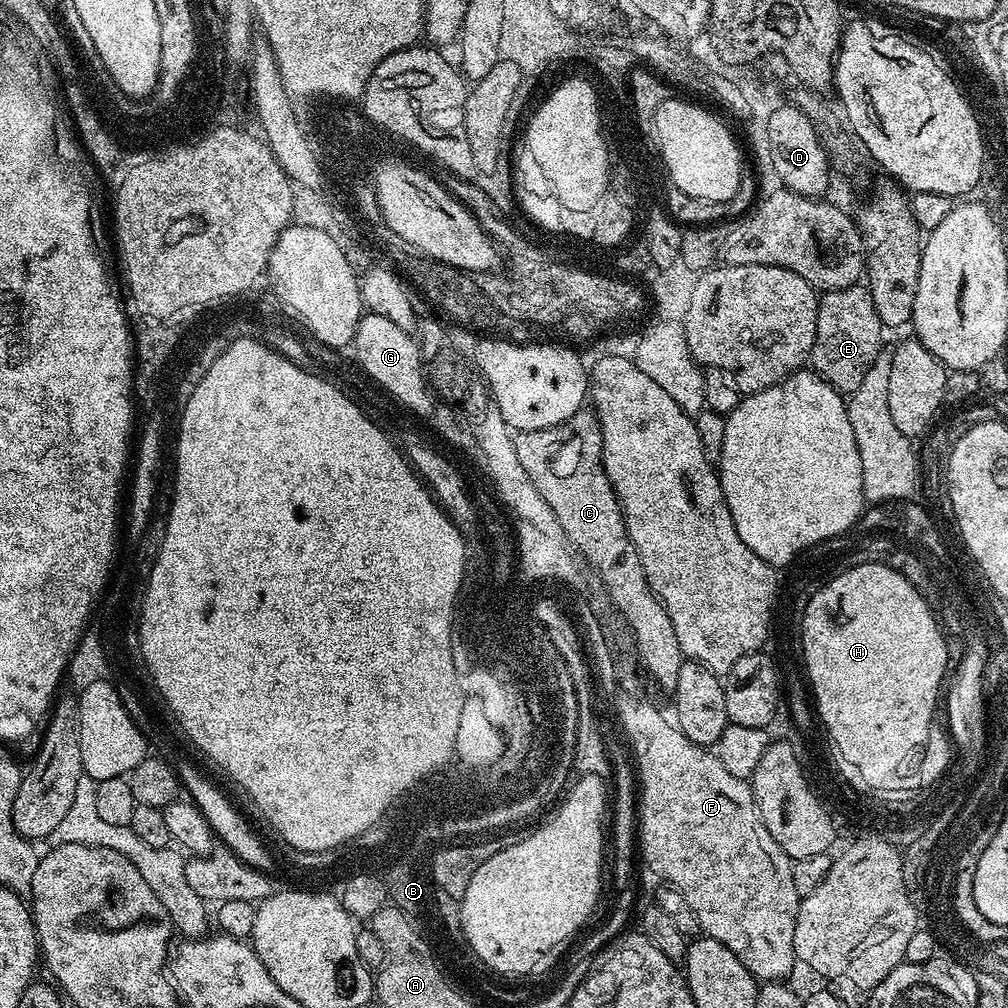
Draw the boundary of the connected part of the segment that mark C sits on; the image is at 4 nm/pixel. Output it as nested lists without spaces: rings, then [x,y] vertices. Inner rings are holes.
[[[581,410],[575,412],[570,419],[558,426],[550,426],[533,432],[521,432],[515,437],[514,451],[520,468],[529,475],[530,482],[537,488],[538,494],[549,503],[554,510],[556,523],[562,529],[563,535],[571,540],[579,555],[586,561],[587,567],[600,575],[608,596],[614,607],[620,611],[622,619],[628,623],[627,631],[630,640],[636,648],[636,656],[640,664],[668,691],[675,693],[678,682],[678,670],[686,662],[682,646],[678,646],[678,633],[674,630],[674,622],[670,622],[670,614],[666,614],[666,606],[652,592],[646,574],[642,570],[642,562],[638,558],[638,550],[628,533],[624,521],[624,511],[620,509],[620,500],[604,469],[604,439],[600,429],[600,420],[595,411]]]

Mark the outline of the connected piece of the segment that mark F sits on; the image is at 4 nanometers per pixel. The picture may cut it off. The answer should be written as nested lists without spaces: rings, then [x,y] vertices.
[[[632,696],[622,697],[620,700],[620,720],[624,723],[625,734],[632,739],[632,748],[636,751],[637,758],[640,759],[640,770],[638,766],[638,830],[640,826],[638,848],[639,851],[640,848],[644,851],[644,860],[648,863],[649,870],[654,875],[661,876],[664,879],[661,881],[665,885],[679,890],[682,898],[686,898],[690,910],[694,910],[703,935],[712,936],[715,940],[727,946],[740,959],[742,966],[746,966],[746,970],[752,972],[757,981],[780,982],[788,978],[784,976],[790,975],[792,967],[797,967],[798,964],[796,951],[794,950],[794,926],[796,925],[796,915],[800,909],[802,898],[794,890],[794,880],[792,878],[793,861],[784,853],[782,846],[778,846],[778,842],[774,842],[770,830],[766,830],[756,805],[756,799],[752,793],[751,783],[748,780],[734,778],[734,774],[730,774],[730,770],[726,770],[726,766],[722,766],[722,762],[716,757],[715,751],[690,742],[690,738],[686,738],[686,734],[681,732],[675,723],[669,722],[667,724],[656,713],[655,706],[648,700],[635,700]]]

